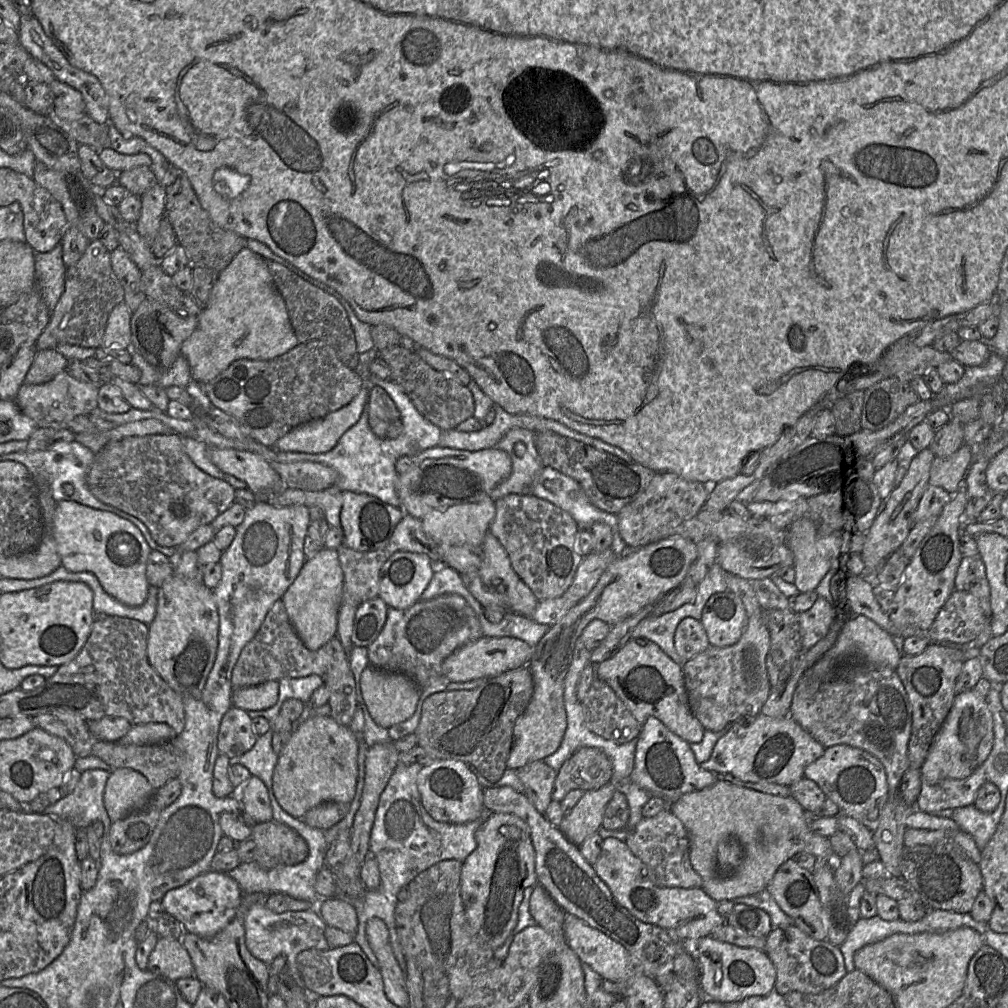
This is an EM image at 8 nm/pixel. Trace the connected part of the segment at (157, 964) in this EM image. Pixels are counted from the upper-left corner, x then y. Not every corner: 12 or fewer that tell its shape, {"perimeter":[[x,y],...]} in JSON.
{"perimeter":[[159,937],[147,969],[172,981],[194,976],[180,939]]}

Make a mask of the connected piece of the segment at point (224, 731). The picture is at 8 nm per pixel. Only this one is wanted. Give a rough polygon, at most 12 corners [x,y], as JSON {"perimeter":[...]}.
{"perimeter":[[232,706],[222,718],[218,750],[231,760],[258,735],[247,711]]}

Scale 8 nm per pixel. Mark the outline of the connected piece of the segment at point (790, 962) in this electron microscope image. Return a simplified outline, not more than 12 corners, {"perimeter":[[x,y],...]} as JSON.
{"perimeter":[[797,925],[764,951],[775,990],[819,993],[847,973],[839,946]]}

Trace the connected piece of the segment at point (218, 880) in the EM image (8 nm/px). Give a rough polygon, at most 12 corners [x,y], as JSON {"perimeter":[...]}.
{"perimeter":[[210,869],[161,899],[185,932],[211,938],[243,893]]}

